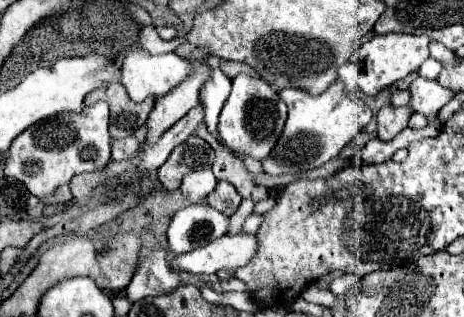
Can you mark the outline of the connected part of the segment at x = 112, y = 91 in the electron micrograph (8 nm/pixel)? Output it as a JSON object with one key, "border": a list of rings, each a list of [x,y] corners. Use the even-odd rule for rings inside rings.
{"border":[[[108,83],[106,87],[92,91],[86,95],[84,105],[94,105],[96,101],[106,101],[110,105],[110,135],[114,139],[134,135],[146,123],[154,107],[154,97],[134,103],[122,83]]]}

